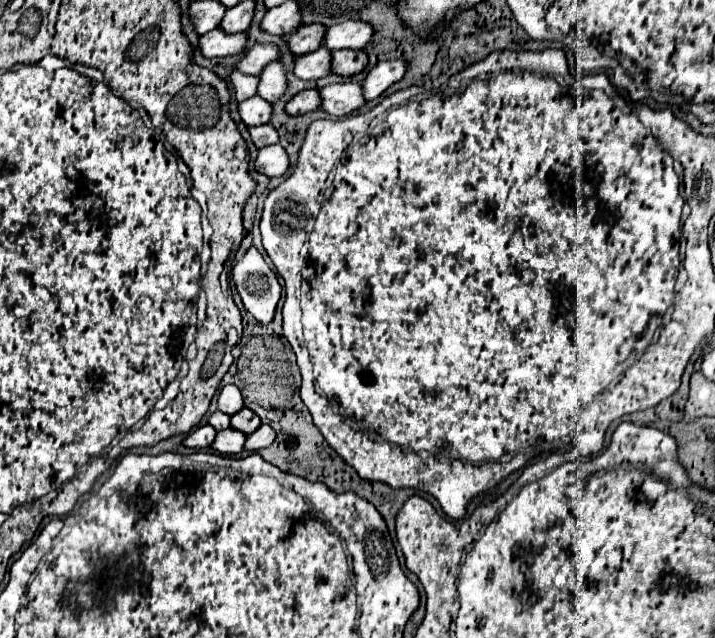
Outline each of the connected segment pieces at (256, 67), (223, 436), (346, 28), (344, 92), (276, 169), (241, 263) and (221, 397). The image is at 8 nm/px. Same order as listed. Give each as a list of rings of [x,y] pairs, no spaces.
[[[256,44],[252,48],[248,48],[242,58],[232,66],[234,70],[242,72],[242,74],[250,74],[250,76],[256,76],[262,72],[262,68],[268,64],[268,62],[274,62],[278,60],[278,50],[276,46],[262,46],[262,44]]]
[[[232,428],[222,430],[216,434],[216,440],[212,442],[212,448],[220,454],[238,454],[244,448],[246,436],[242,432],[236,432]]]
[[[346,20],[334,26],[328,26],[324,32],[322,46],[328,50],[340,50],[340,48],[350,48],[350,50],[362,50],[364,44],[370,42],[370,36],[374,30],[358,20]]]
[[[358,82],[348,84],[330,84],[320,90],[320,110],[332,116],[348,116],[350,112],[362,108],[366,104],[362,96],[362,88]]]
[[[280,144],[264,146],[262,150],[258,150],[254,168],[256,168],[256,172],[266,174],[268,178],[282,176],[288,170],[288,154],[284,152],[284,148]]]
[[[250,246],[232,268],[232,280],[244,308],[258,322],[268,324],[274,318],[274,310],[280,300],[280,284],[254,246]]]
[[[232,384],[224,386],[220,390],[220,394],[218,394],[218,410],[232,416],[232,414],[236,414],[242,408],[244,408],[244,400],[242,400],[240,390],[236,386],[232,386]]]

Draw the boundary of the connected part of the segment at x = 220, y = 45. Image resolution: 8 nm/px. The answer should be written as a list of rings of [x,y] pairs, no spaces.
[[[220,28],[206,32],[198,40],[200,52],[206,58],[216,58],[216,56],[234,56],[240,54],[246,46],[246,34],[224,34]]]

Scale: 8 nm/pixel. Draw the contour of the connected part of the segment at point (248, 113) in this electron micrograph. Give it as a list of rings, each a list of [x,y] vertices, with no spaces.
[[[252,96],[252,98],[238,104],[238,114],[246,126],[268,124],[270,116],[272,116],[272,104],[268,104],[260,96]]]

